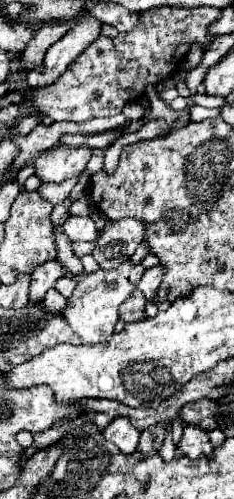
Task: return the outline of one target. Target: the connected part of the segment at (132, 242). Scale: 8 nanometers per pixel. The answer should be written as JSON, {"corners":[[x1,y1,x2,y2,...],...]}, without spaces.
{"corners":[[120,219,108,221,92,257,102,269,114,269,126,257,132,257,140,241,144,241,144,221]]}

